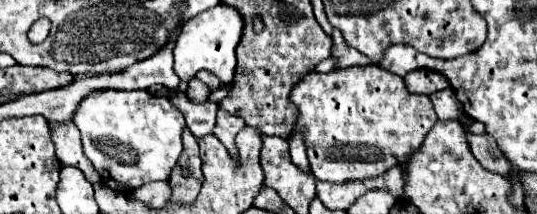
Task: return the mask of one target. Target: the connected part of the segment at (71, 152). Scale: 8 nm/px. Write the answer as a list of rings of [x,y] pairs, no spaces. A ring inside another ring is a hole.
[[[49,122],[51,126],[51,138],[55,142],[55,150],[57,150],[57,158],[63,162],[63,164],[69,164],[69,166],[77,166],[85,178],[95,184],[99,182],[99,174],[97,170],[93,168],[93,164],[87,160],[87,156],[83,154],[83,146],[81,146],[81,134],[79,134],[79,128],[71,122],[71,124],[53,124]]]

